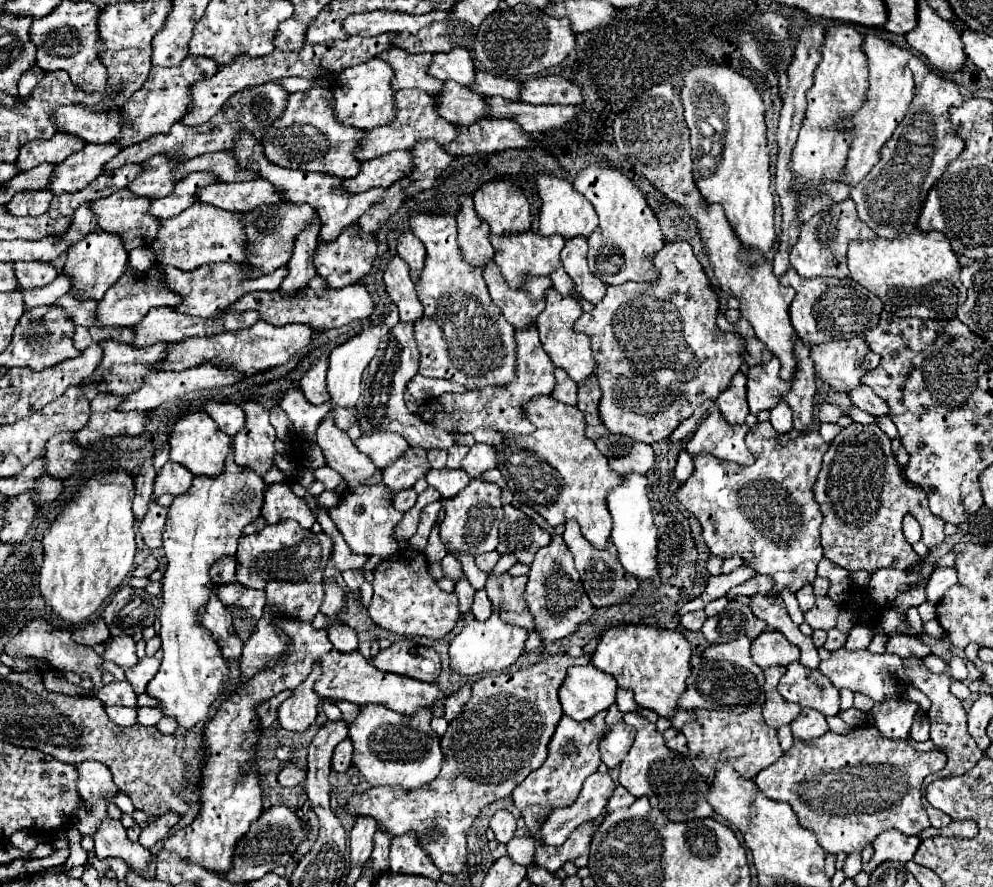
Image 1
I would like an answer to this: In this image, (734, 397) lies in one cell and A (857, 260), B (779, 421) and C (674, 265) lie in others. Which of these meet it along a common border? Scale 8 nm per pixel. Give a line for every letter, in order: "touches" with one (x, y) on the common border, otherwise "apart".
A: apart
B: apart
C: touches (729, 384)

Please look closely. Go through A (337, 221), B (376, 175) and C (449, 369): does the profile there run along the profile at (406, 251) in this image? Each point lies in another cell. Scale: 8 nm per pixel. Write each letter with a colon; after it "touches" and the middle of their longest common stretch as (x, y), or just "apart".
A: apart
B: apart
C: touches (425, 254)

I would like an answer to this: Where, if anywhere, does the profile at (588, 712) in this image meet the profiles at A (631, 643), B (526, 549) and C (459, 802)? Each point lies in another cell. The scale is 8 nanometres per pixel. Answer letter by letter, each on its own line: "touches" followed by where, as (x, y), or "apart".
A: touches (606, 672)
B: apart
C: touches (563, 683)

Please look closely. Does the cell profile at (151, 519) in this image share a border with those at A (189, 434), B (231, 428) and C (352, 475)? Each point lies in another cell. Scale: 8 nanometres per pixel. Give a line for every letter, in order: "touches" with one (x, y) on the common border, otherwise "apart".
A: apart
B: apart
C: apart

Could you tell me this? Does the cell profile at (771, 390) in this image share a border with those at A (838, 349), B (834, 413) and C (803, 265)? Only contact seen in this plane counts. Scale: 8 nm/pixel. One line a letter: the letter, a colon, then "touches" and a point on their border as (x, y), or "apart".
A: apart
B: apart
C: apart

